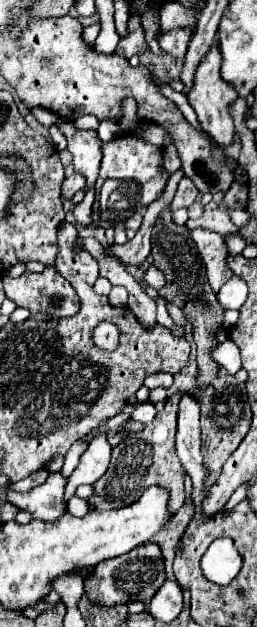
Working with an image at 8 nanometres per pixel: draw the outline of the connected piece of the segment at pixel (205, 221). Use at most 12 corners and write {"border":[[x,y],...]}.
{"border":[[205,210],[201,218],[187,220],[185,228],[197,226],[221,234],[241,236],[239,228],[223,210]]}

